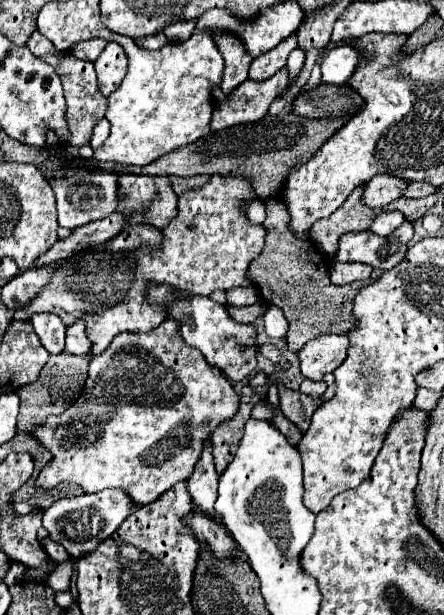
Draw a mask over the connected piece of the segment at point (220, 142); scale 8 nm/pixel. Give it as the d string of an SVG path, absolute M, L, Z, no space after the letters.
M294 114L280 116L264 116L262 120L232 126L222 132L212 132L208 138L200 142L182 146L164 158L144 166L144 168L124 168L116 164L98 164L92 160L82 160L86 166L102 166L106 170L116 172L134 172L134 174L176 174L176 176L196 176L196 174L220 174L220 176L242 176L246 178L254 192L260 198L276 196L280 190L280 182L284 182L284 174L292 162L306 162L312 156L312 150L320 148L340 126L344 126L354 114L346 114L340 118L324 118L324 120L308 120Z

